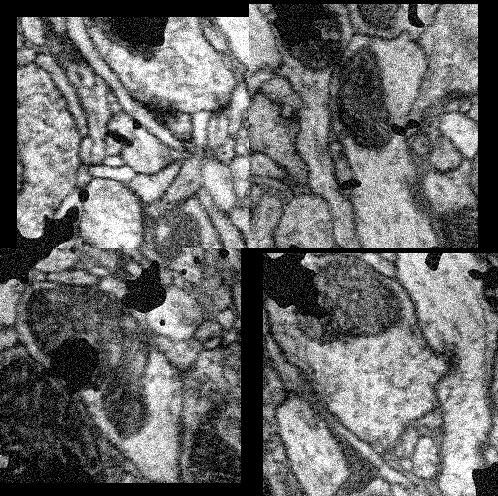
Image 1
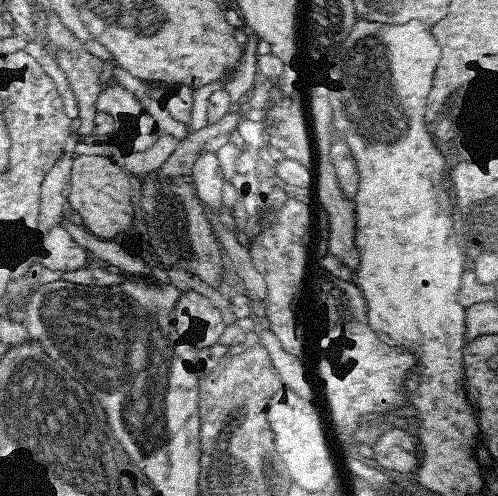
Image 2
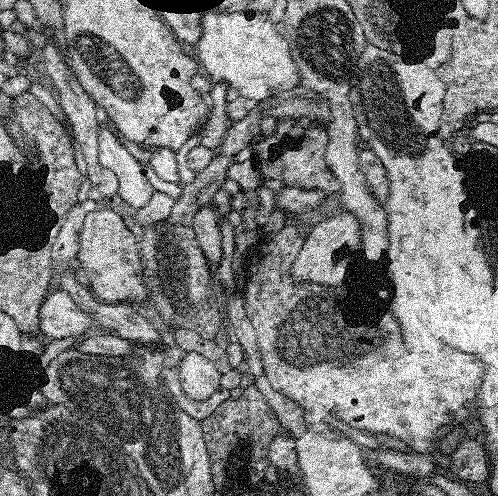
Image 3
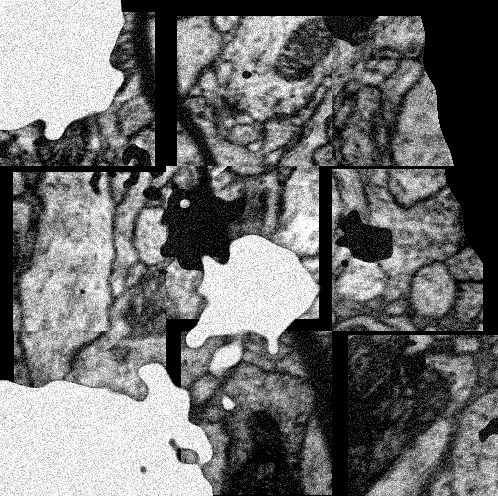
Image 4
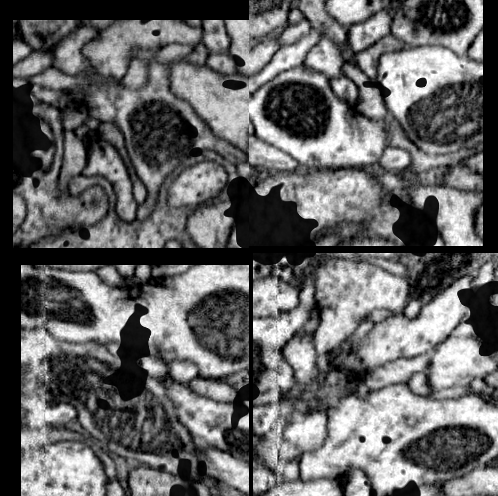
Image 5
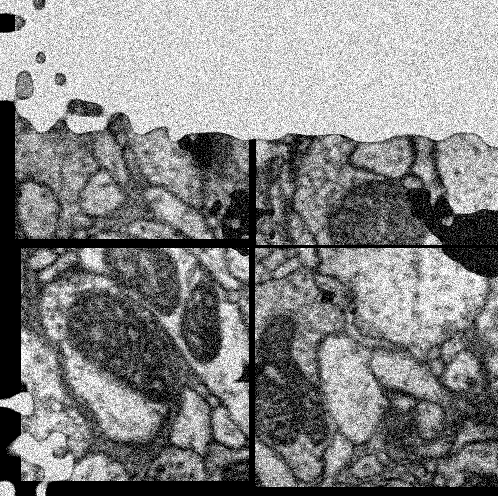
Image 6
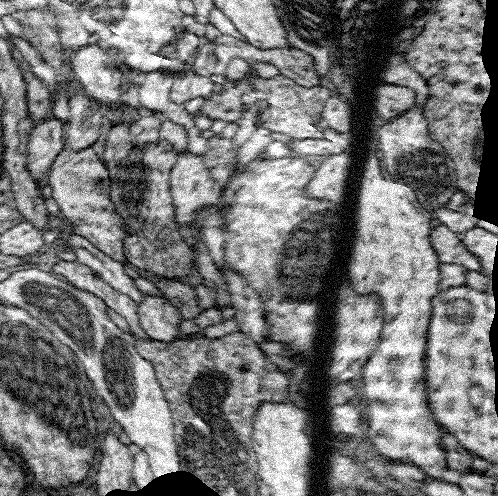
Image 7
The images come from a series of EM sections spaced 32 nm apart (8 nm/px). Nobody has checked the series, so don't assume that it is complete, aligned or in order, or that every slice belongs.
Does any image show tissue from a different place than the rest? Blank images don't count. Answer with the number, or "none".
5

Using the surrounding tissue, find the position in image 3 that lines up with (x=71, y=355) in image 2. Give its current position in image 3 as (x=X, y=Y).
(x=93, y=416)

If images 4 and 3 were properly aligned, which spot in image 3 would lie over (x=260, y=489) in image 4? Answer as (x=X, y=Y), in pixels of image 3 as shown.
(x=271, y=488)

